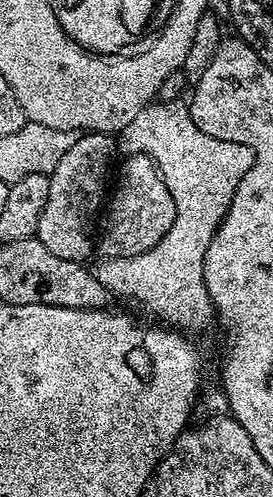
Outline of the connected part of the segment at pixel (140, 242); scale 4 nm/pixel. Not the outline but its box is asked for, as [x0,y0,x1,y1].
[99,153,176,258]

